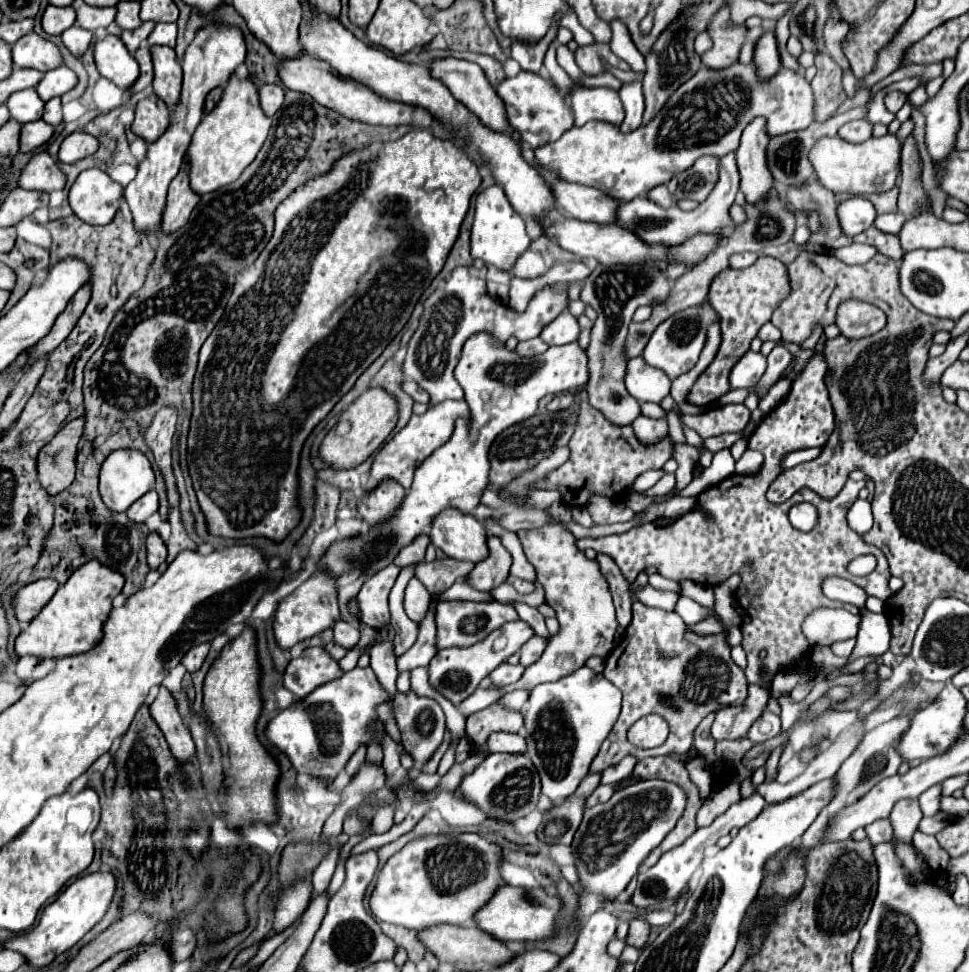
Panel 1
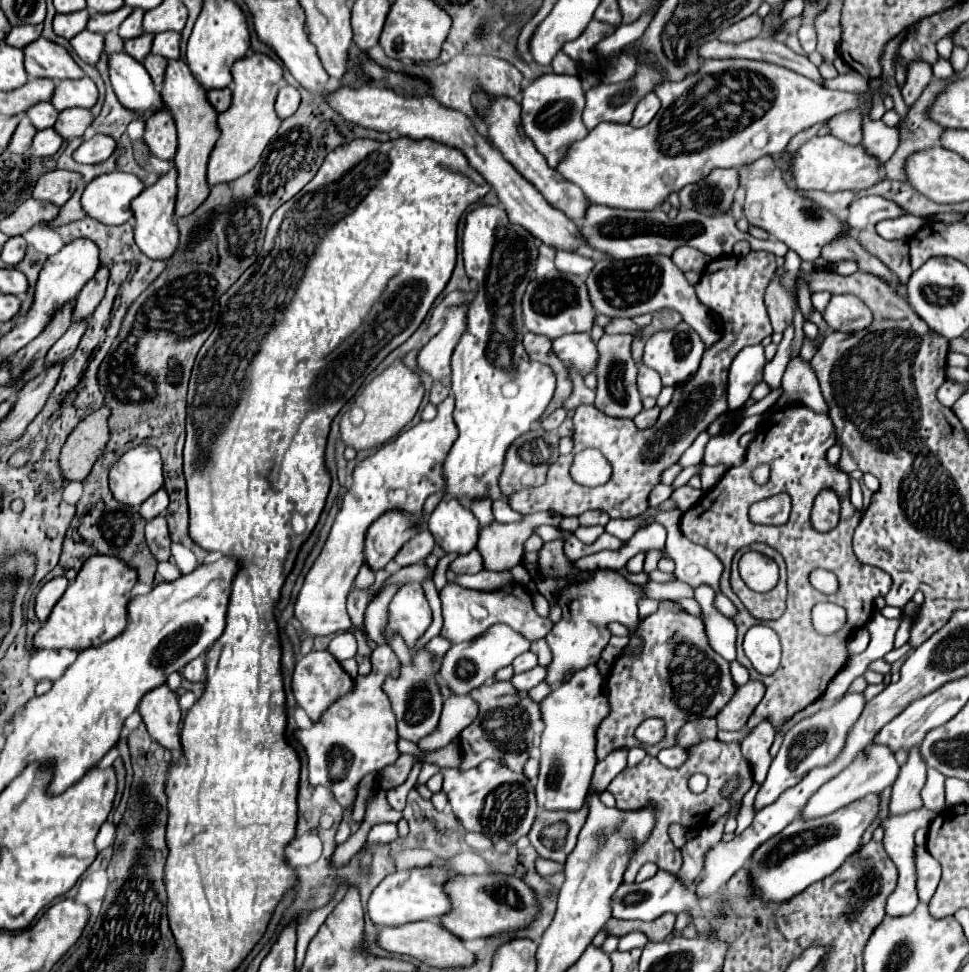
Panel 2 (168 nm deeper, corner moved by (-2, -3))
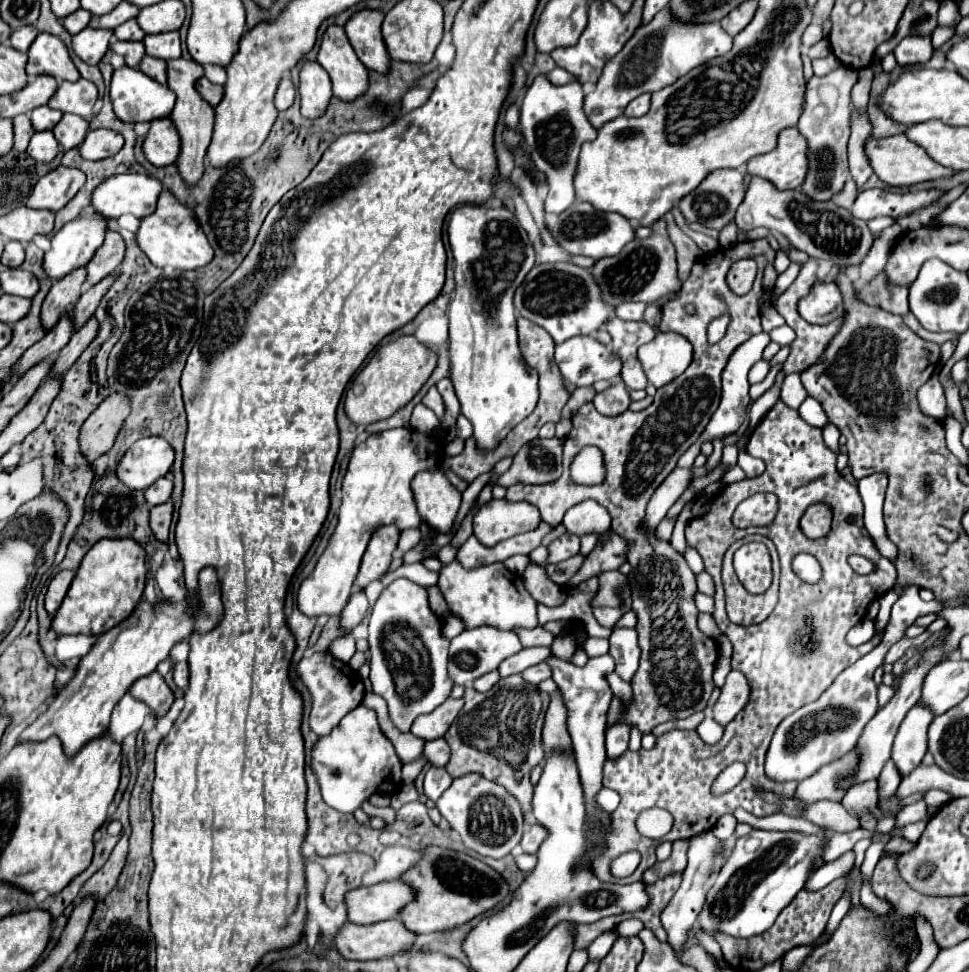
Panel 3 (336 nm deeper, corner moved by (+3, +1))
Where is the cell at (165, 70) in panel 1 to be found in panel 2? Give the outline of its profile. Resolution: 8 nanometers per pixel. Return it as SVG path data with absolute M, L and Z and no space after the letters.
M168 60L166 64L166 74L164 74L164 92L162 100L168 106L168 110L174 116L176 128L178 128L178 150L174 156L174 164L178 168L178 196L176 196L176 218L184 218L192 214L208 196L210 188L206 182L206 164L208 156L218 140L218 126L216 126L216 116L214 108L206 100L206 94L198 86L196 78L192 76L188 64L184 60Z

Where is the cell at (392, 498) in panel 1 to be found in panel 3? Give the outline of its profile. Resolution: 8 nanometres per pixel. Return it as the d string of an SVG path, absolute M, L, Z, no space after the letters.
M383 526L373 534L365 550L359 576L355 580L357 588L365 590L373 580L381 580L385 576L393 558L393 550L397 548L397 540L399 540L399 530L395 526Z

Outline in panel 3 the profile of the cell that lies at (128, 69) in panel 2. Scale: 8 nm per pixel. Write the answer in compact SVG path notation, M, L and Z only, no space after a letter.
M123 66L113 72L111 82L111 102L117 118L121 122L151 122L157 118L167 118L175 106L175 94L167 86L161 86L159 82L153 82L153 78L147 78L137 68Z

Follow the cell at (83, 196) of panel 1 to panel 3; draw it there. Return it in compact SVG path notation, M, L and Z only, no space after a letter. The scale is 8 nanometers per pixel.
M117 174L101 182L93 192L93 208L105 218L133 214L145 218L157 208L163 184L147 174Z

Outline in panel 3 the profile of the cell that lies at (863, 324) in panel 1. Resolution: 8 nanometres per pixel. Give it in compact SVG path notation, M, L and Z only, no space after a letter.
M817 280L813 290L797 302L797 312L809 324L827 324L843 314L843 298L833 282Z

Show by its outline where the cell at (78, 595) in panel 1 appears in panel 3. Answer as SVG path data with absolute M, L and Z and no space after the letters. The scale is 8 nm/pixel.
M103 538L85 554L51 628L57 634L105 634L135 610L143 596L145 582L145 550L141 550L133 538Z

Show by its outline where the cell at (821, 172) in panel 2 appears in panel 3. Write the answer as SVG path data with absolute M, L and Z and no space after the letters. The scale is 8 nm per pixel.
M795 128L777 136L777 146L747 162L747 174L769 180L777 190L799 188L807 174L807 142Z

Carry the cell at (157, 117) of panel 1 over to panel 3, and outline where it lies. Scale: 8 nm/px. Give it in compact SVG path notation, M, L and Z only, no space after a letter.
M161 118L151 122L151 130L145 136L143 142L143 152L145 158L153 166L171 166L177 162L181 150L181 138L177 134L177 128L173 126L171 118Z

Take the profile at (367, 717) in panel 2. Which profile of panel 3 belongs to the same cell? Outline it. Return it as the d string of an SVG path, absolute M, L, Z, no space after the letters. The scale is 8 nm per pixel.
M357 706L341 718L331 734L319 738L313 748L313 772L317 774L323 800L339 812L355 812L367 798L379 792L395 794L401 786L401 760L393 744L377 724L377 714L367 706Z

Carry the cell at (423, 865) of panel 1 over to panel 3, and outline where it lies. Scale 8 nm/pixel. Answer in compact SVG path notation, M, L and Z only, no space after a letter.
M389 880L349 890L345 894L347 918L359 926L395 918L401 906L413 900L413 894L413 888L401 880Z

